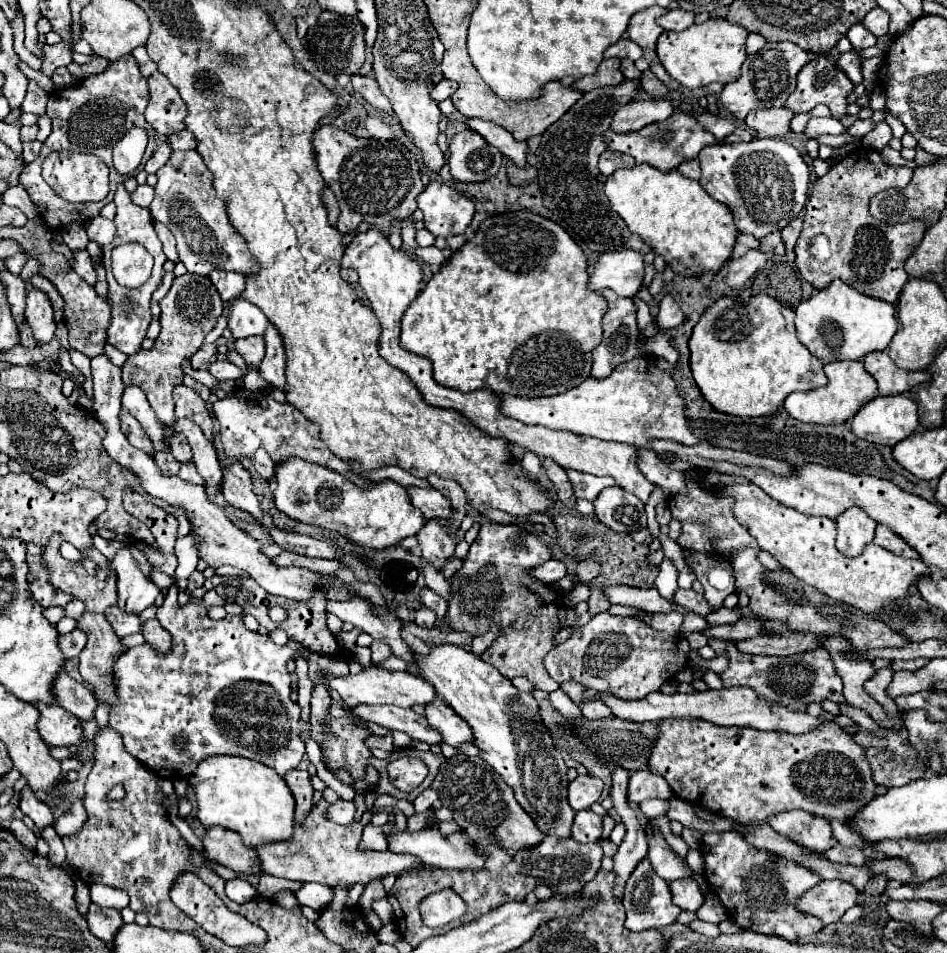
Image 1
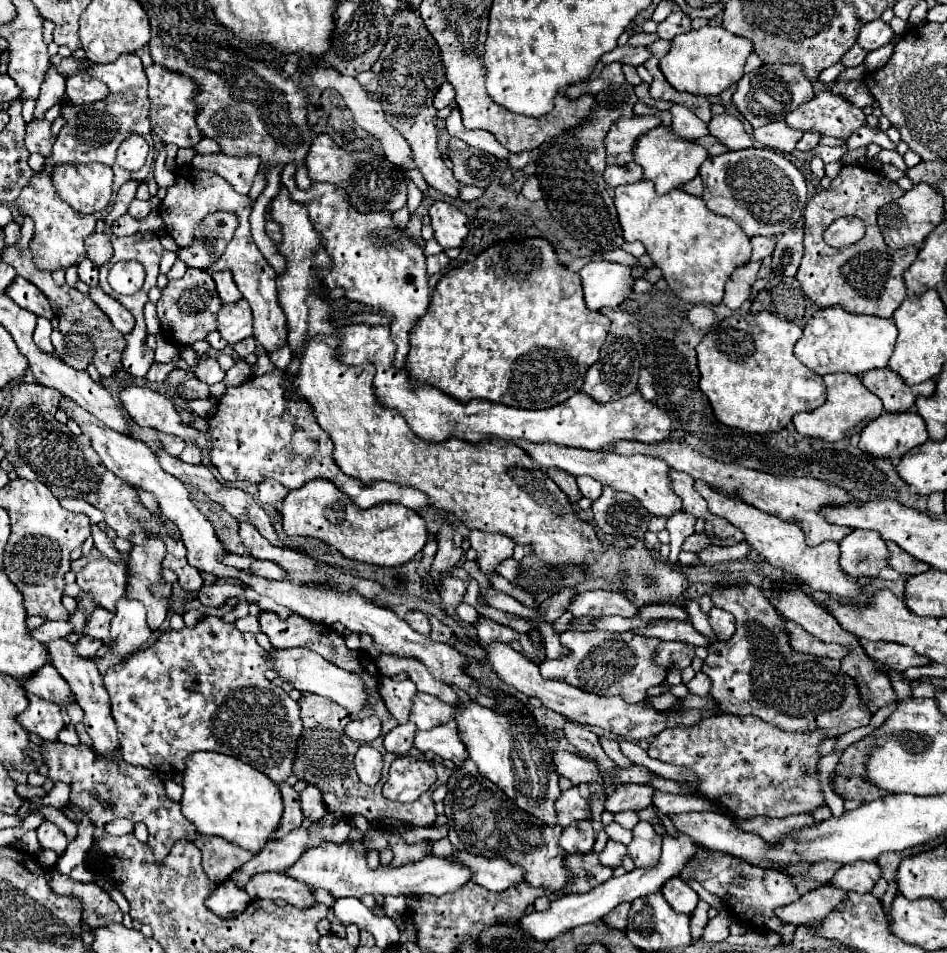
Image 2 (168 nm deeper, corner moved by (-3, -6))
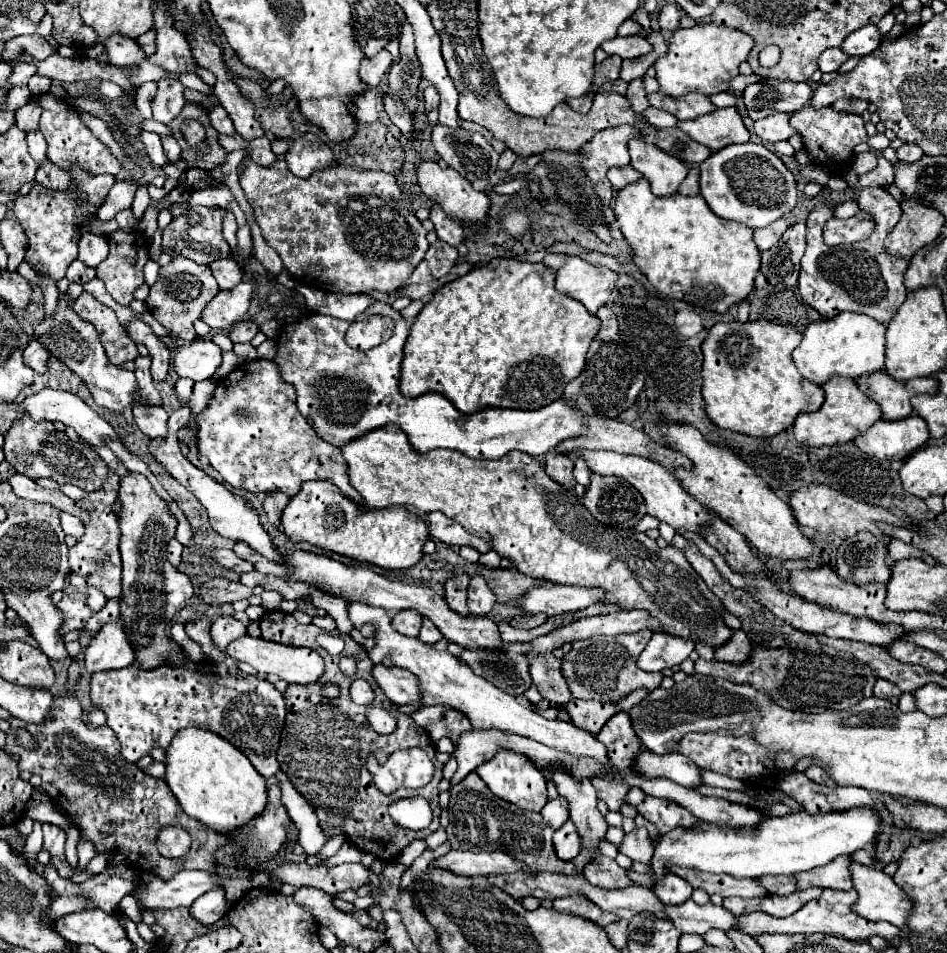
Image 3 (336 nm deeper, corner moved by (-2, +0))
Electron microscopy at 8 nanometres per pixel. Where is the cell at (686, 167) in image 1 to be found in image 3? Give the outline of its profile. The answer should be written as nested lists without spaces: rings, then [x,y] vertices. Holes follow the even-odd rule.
[[[691,167],[689,169],[689,175],[679,185],[677,193],[681,193],[681,195],[699,195],[699,169],[697,167]]]

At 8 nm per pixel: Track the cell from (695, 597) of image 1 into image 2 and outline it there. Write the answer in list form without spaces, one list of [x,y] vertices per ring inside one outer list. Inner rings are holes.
[[[712,607],[708,613],[710,627],[716,631],[718,641],[728,641],[734,635],[734,617],[728,611]]]

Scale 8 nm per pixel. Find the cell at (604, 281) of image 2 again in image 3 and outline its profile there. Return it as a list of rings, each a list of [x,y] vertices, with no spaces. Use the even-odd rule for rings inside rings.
[[[569,257],[555,271],[555,285],[561,295],[569,295],[583,303],[589,313],[603,307],[615,287],[617,273],[607,267],[595,267],[581,257]]]

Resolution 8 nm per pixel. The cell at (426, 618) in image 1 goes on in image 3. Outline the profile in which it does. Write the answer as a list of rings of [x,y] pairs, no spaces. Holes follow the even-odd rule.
[[[411,609],[395,613],[393,619],[391,619],[393,629],[399,631],[401,635],[409,635],[409,637],[417,637],[419,635],[421,621],[423,621],[423,617],[417,611],[411,611]]]

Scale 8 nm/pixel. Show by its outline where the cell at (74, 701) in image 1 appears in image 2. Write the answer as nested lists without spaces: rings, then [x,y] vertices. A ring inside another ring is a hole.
[[[50,663],[44,665],[38,673],[34,673],[34,677],[30,677],[28,681],[22,681],[22,687],[32,695],[58,703],[62,707],[66,707],[68,703],[74,701],[70,685]]]

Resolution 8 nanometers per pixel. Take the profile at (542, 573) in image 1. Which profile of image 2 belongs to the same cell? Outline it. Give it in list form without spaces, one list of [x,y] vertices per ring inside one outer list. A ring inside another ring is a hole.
[[[508,559],[508,561],[502,561],[500,565],[498,565],[498,573],[502,575],[502,577],[506,577],[508,581],[516,581],[518,577],[520,577],[520,563],[516,561],[516,559]]]

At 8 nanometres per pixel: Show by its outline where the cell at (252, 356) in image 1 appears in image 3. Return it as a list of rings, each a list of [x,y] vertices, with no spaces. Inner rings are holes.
[[[243,319],[241,323],[237,323],[237,327],[233,327],[229,331],[229,339],[233,343],[247,343],[251,341],[259,331],[259,325],[255,321],[249,321],[249,319]]]

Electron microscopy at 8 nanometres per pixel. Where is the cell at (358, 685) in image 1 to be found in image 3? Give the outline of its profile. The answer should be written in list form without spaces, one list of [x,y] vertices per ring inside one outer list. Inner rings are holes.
[[[243,635],[241,639],[235,639],[233,643],[229,643],[229,657],[249,663],[251,667],[257,669],[257,673],[275,673],[279,675],[279,679],[287,681],[287,683],[301,683],[301,685],[309,685],[309,683],[317,683],[323,675],[323,659],[319,657],[319,653],[315,649],[307,649],[307,647],[291,647],[291,645],[281,645],[281,643],[271,643],[265,639],[253,639],[249,635]]]

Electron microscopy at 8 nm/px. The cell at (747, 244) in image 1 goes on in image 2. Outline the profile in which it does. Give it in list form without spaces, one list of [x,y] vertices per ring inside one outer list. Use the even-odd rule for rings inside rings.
[[[754,237],[754,239],[752,239],[754,251],[752,251],[750,261],[762,261],[764,257],[772,255],[774,245],[776,245],[776,239],[774,239],[774,237]]]

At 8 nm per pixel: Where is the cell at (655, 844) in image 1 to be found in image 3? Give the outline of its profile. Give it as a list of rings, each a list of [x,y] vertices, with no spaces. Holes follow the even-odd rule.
[[[641,827],[641,829],[635,829],[635,831],[627,833],[625,839],[619,845],[619,851],[623,855],[627,855],[631,861],[649,863],[649,859],[653,857],[653,843],[649,839],[647,829]]]

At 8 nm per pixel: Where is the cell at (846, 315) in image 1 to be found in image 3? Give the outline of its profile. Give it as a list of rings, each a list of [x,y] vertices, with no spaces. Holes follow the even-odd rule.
[[[847,311],[839,313],[833,319],[811,323],[803,333],[801,345],[793,351],[793,363],[799,369],[799,373],[815,385],[823,385],[835,375],[847,377],[847,379],[857,379],[863,373],[883,369],[883,363],[885,363],[885,325],[877,323],[871,317],[865,317],[865,315],[859,315],[859,313],[847,313]]]

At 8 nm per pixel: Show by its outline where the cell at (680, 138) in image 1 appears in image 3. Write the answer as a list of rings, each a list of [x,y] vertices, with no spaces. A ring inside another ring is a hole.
[[[643,139],[629,141],[629,155],[629,165],[649,181],[651,191],[657,197],[673,195],[689,171],[689,165],[667,155],[659,147],[645,143]]]

